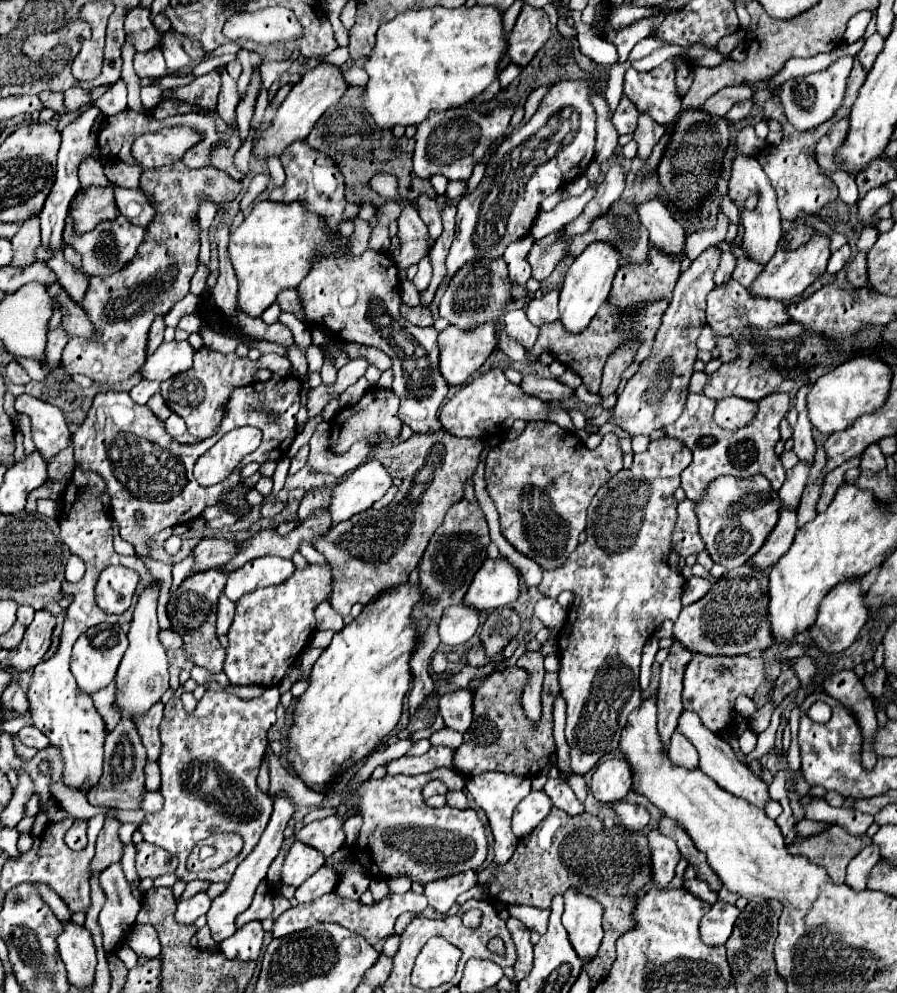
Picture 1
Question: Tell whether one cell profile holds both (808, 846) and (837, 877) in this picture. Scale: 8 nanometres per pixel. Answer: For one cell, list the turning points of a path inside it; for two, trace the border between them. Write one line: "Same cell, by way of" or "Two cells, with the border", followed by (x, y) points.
Same cell, by way of (836, 875)

